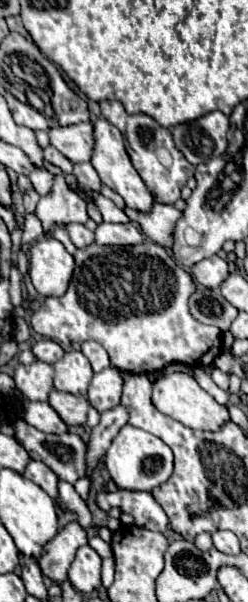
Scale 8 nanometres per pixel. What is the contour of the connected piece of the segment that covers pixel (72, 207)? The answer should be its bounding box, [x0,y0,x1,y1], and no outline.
[35,175,89,233]

